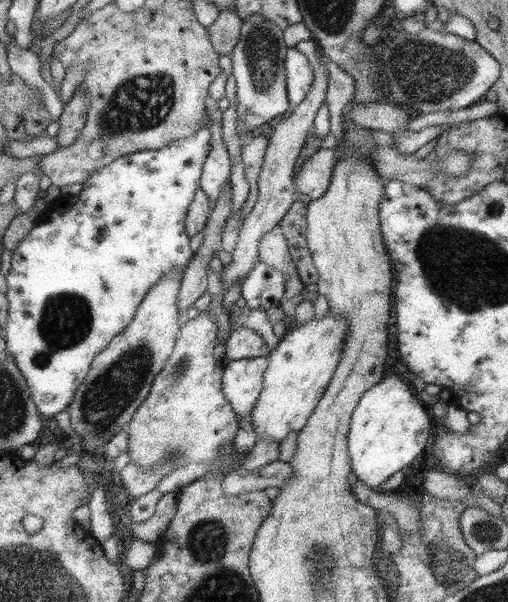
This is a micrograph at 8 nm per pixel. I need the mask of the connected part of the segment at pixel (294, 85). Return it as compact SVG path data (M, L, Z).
M287 47L285 55L286 92L289 106L299 104L313 83L314 70L307 58L295 49Z

